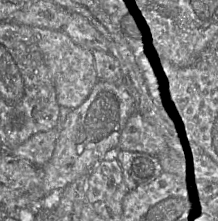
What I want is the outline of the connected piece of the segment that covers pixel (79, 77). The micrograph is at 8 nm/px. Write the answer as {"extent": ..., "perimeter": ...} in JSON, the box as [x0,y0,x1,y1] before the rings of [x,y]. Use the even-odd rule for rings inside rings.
{"extent":[32,27,98,109],"perimeter":[[[33,27],[32,33],[53,81],[57,103],[60,107],[76,109],[98,82],[93,53],[74,44],[63,31]]]}

